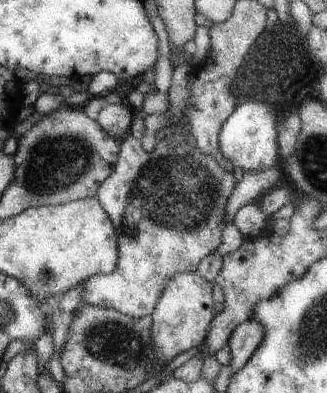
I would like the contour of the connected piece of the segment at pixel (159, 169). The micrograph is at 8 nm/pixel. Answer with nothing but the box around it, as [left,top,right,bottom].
[79,133,235,319]

